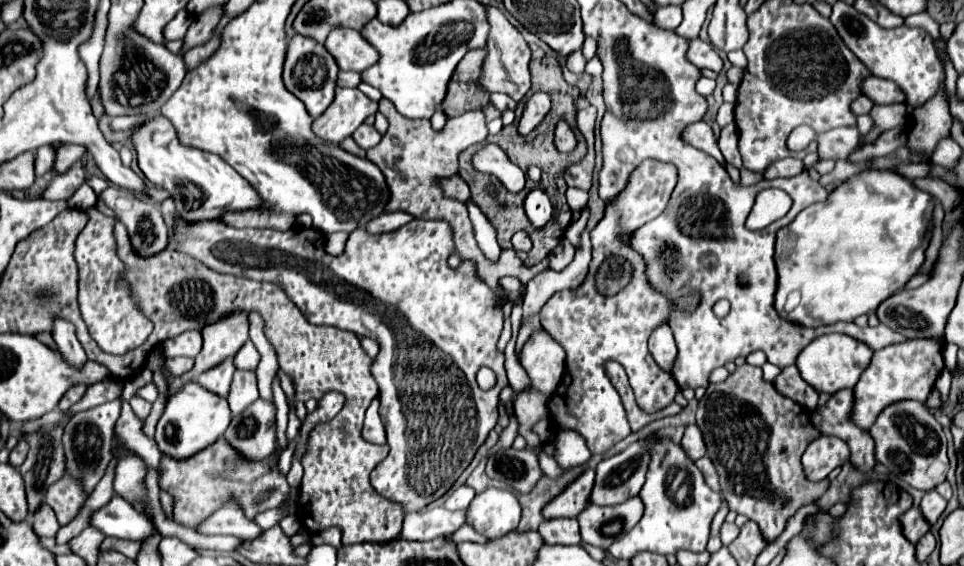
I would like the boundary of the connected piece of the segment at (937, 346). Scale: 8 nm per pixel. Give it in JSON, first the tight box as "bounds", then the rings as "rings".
{"bounds":[853,338,943,428],"rings":[[[917,338],[917,340],[905,340],[901,344],[893,344],[887,348],[881,348],[873,354],[873,360],[869,368],[861,374],[853,394],[855,394],[855,404],[853,404],[853,424],[859,428],[871,428],[879,412],[897,402],[897,400],[925,400],[939,374],[943,372],[943,342],[941,338]]]}

